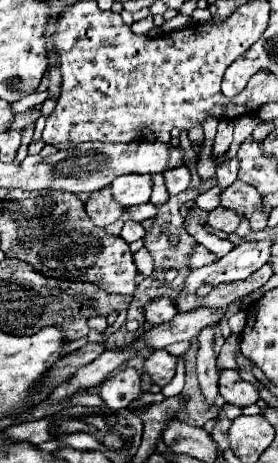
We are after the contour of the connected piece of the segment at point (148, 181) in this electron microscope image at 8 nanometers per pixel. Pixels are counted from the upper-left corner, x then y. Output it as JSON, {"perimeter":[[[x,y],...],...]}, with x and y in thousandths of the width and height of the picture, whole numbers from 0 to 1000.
{"perimeter":[[[471,374],[457,382],[421,382],[399,395],[406,425],[428,434],[442,447],[478,447],[529,438],[543,425],[543,404],[550,404],[550,382],[543,378],[507,378],[507,374]]]}

